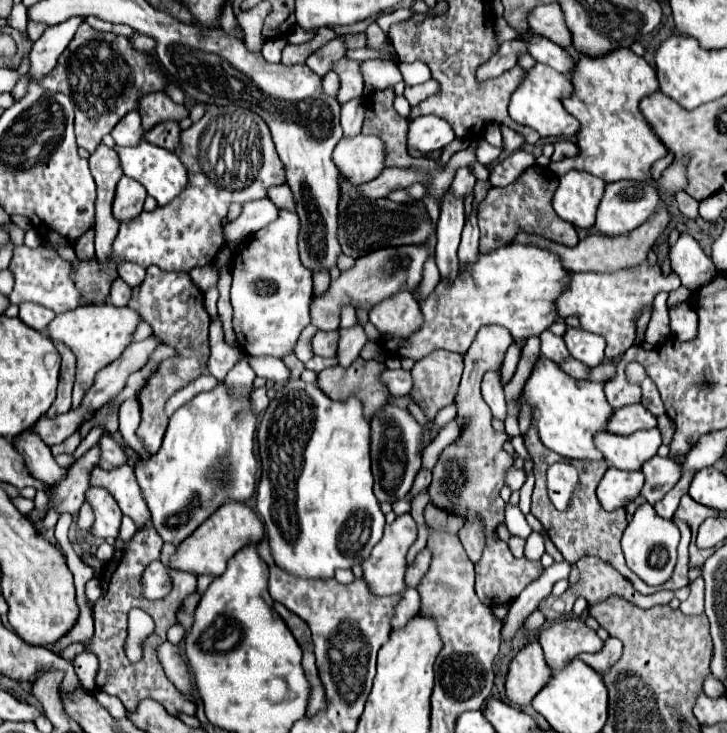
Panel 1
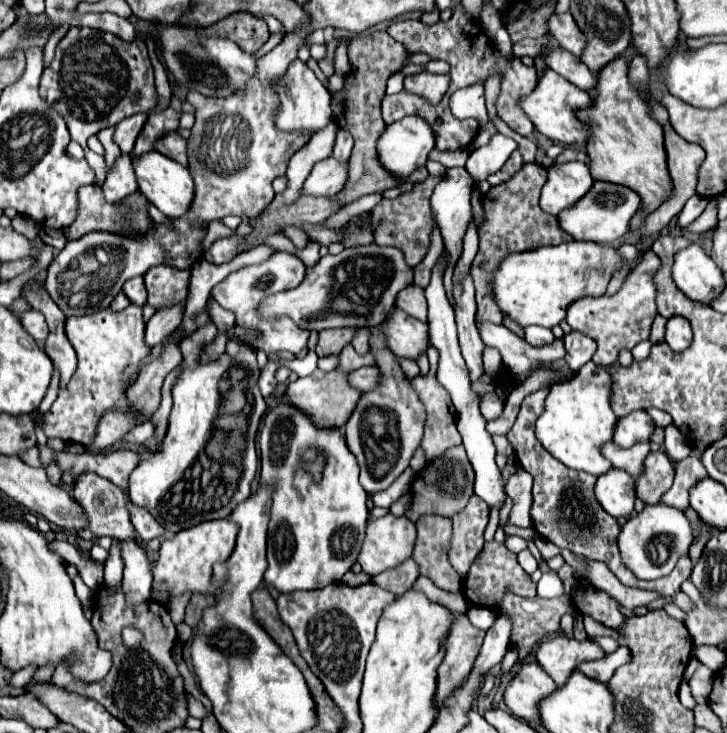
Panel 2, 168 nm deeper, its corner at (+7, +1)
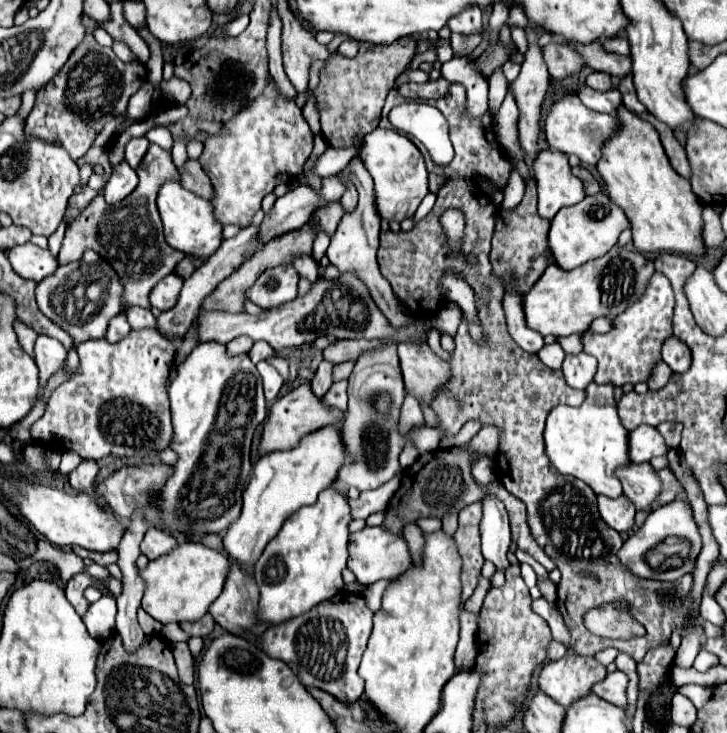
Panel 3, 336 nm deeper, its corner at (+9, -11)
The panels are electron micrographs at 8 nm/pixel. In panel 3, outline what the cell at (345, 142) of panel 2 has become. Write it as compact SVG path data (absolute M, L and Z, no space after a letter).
M348 168L342 170L342 174L344 174L344 180L346 180L346 194L340 198L340 204L346 212L354 212L354 208L358 204L358 192L356 192L354 184L350 182L350 178L348 178Z

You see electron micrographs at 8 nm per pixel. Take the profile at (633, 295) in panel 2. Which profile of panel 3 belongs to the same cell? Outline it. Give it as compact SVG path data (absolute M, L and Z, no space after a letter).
M656 272L648 284L646 294L632 304L624 314L616 318L614 330L606 334L582 334L584 340L584 352L594 356L598 360L598 372L594 380L598 384L636 384L636 382L648 382L652 376L652 370L662 360L660 348L666 338L672 336L672 310L674 310L674 294L670 288L670 282L664 274Z

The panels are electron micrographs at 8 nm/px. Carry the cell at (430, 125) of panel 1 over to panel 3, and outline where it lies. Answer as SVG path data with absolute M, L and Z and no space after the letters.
M376 128L362 138L360 158L374 178L374 202L380 218L402 222L414 216L422 198L428 194L428 170L420 150L400 132Z

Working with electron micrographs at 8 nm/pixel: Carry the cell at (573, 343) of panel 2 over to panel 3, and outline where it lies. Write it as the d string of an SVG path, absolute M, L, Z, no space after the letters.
M580 352L576 356L566 356L564 364L562 364L562 372L564 372L568 386L572 386L576 390L584 390L594 380L596 358L586 356L584 352Z

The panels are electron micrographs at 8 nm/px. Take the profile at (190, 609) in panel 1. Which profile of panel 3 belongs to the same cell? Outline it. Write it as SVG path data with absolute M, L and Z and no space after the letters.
M210 614L202 616L202 620L198 622L182 622L180 624L184 632L188 632L190 636L208 636L214 630L214 618Z

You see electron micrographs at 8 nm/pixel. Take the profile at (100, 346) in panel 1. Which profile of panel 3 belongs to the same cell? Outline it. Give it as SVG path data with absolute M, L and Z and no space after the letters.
M132 330L124 340L110 344L106 340L88 340L78 344L80 364L70 374L70 378L52 390L46 412L40 420L30 426L30 436L34 442L52 450L74 450L82 458L128 458L140 460L152 454L158 454L170 446L172 440L172 422L170 422L170 404L168 404L168 382L174 368L176 344L162 336L158 330Z

